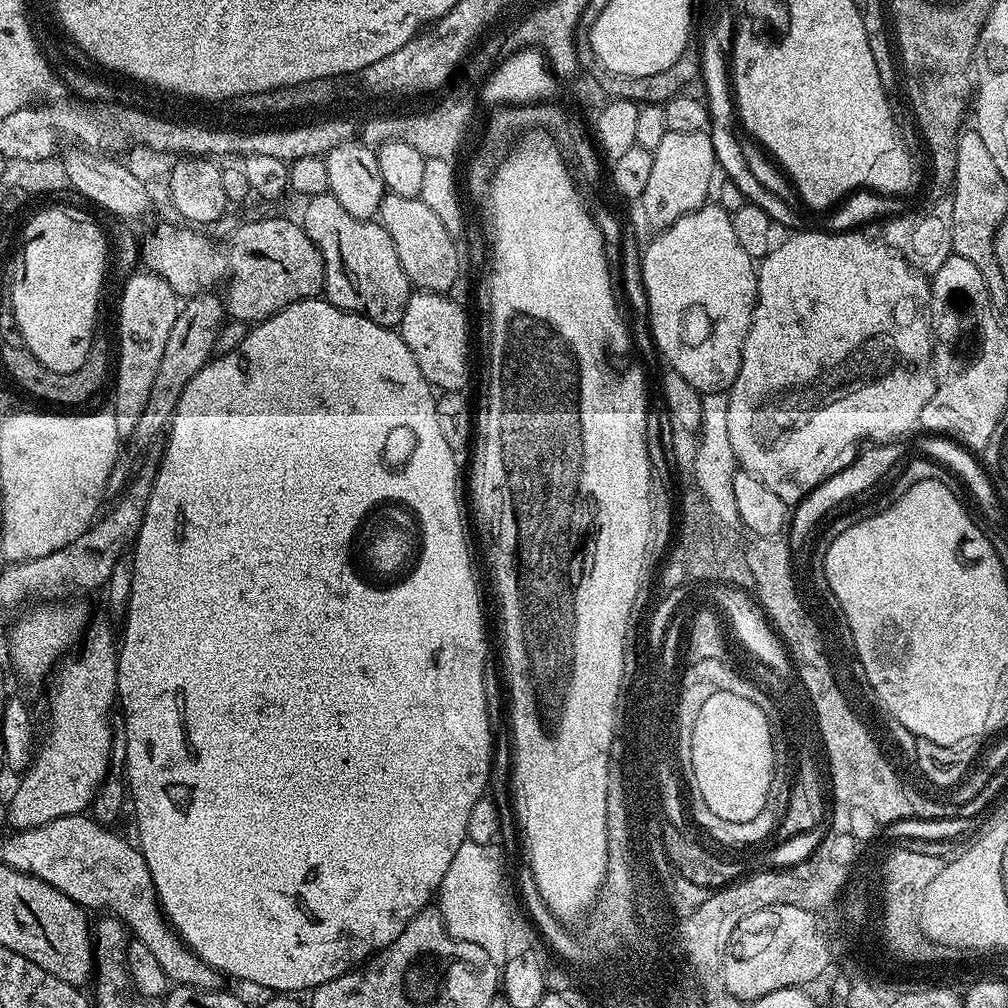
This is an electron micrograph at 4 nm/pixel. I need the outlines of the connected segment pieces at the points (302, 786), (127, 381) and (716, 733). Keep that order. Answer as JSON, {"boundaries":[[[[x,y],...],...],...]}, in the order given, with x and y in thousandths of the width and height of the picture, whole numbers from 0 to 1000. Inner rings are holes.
{"boundaries":[[[[323,296],[296,299],[272,311],[266,317],[255,320],[242,332],[242,338],[235,345],[206,357],[185,380],[165,426],[167,441],[163,444],[159,465],[155,472],[150,473],[149,498],[145,498],[143,517],[130,545],[132,583],[125,602],[127,612],[123,615],[123,631],[121,627],[117,639],[115,688],[118,705],[124,714],[125,748],[121,762],[125,767],[129,802],[135,805],[134,832],[151,868],[159,904],[188,943],[214,961],[215,965],[222,967],[223,964],[234,972],[243,972],[258,980],[270,980],[266,982],[274,986],[305,985],[319,978],[319,974],[327,974],[343,967],[380,940],[386,940],[395,927],[403,923],[405,916],[420,901],[430,896],[437,884],[438,871],[442,871],[442,863],[446,863],[446,854],[450,852],[450,847],[454,847],[454,839],[458,839],[464,832],[462,815],[466,815],[466,804],[470,801],[470,796],[474,796],[474,792],[485,785],[484,773],[488,770],[488,718],[484,715],[484,683],[480,680],[480,662],[484,659],[484,627],[480,624],[476,579],[468,564],[468,548],[460,533],[460,512],[456,509],[456,492],[452,489],[454,461],[450,458],[450,450],[446,450],[446,442],[442,439],[438,426],[435,424],[434,396],[434,390],[419,367],[415,367],[415,359],[411,359],[411,351],[407,351],[407,343],[403,343],[396,328],[380,325],[375,319],[357,313],[354,310],[339,308]],[[373,496],[405,496],[405,500],[417,508],[417,516],[421,516],[421,528],[425,528],[425,544],[421,544],[421,560],[417,560],[417,567],[413,567],[413,571],[409,571],[401,583],[393,583],[393,587],[369,587],[369,583],[361,583],[361,579],[349,571],[349,563],[345,563],[345,532],[349,532],[353,516],[361,512],[361,504],[369,504]]],[[[135,268],[122,280],[123,291],[119,294],[119,350],[113,353],[110,408],[117,431],[125,435],[136,422],[148,398],[149,385],[157,374],[161,351],[177,311],[177,295],[165,279],[146,268]]],[[[728,685],[704,686],[699,695],[693,695],[692,714],[688,719],[688,736],[685,740],[687,753],[686,770],[691,773],[695,795],[704,800],[706,809],[723,815],[744,815],[763,799],[762,785],[768,777],[769,761],[762,746],[762,723],[756,716],[756,702],[750,701],[744,692],[733,691]]]]}

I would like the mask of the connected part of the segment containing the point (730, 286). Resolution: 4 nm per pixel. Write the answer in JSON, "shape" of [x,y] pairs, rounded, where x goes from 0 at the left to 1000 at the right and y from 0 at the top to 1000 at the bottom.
{"shape":[[[702,200],[698,205],[673,216],[643,242],[635,274],[639,277],[639,294],[643,297],[643,317],[647,320],[647,333],[659,352],[662,364],[677,371],[685,383],[699,389],[722,389],[732,375],[736,359],[735,347],[746,322],[746,310],[750,307],[751,263],[736,248],[723,210],[713,201]]]}

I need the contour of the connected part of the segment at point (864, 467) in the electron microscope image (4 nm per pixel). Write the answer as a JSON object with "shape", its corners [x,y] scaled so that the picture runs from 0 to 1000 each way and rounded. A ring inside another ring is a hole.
{"shape":[[[877,438],[872,442],[862,443],[865,445],[862,446],[861,453],[859,453],[859,448],[856,455],[846,460],[845,463],[835,466],[823,474],[819,474],[819,478],[815,478],[805,490],[803,490],[802,493],[789,501],[788,507],[784,512],[784,523],[780,528],[780,534],[786,539],[787,545],[797,545],[799,541],[803,539],[802,531],[804,531],[809,524],[812,524],[814,517],[820,513],[821,507],[827,502],[831,502],[831,498],[841,498],[845,493],[860,488],[868,484],[870,480],[874,479],[875,473],[878,470],[884,469],[886,465],[898,455],[897,444],[893,440],[896,439]],[[876,468],[881,469],[876,470]]]}

